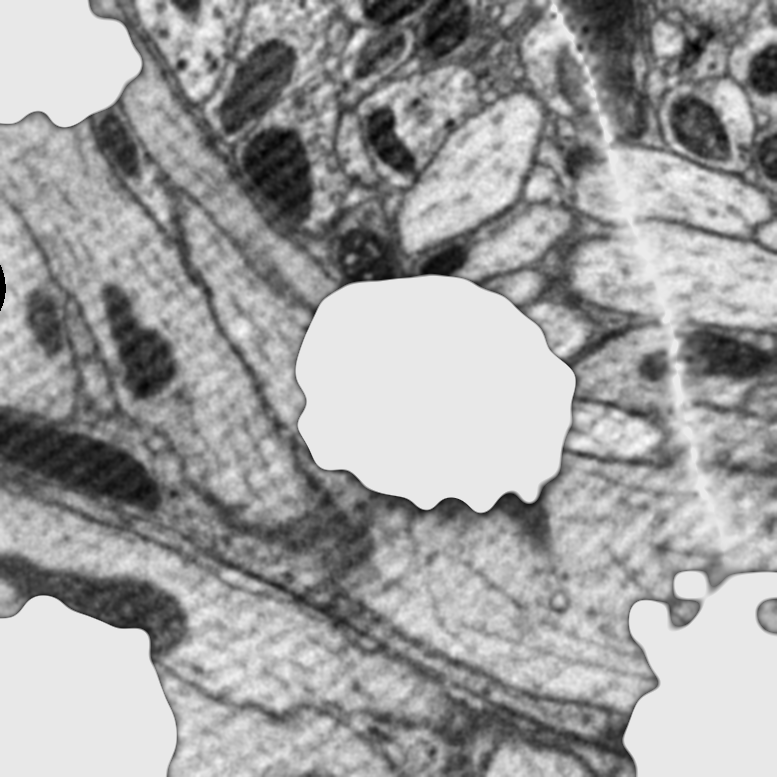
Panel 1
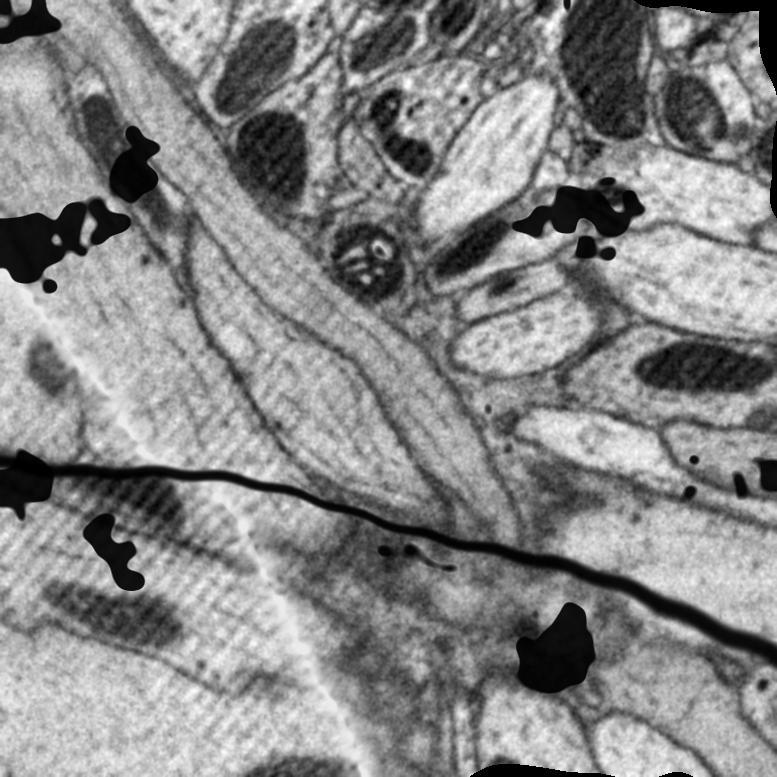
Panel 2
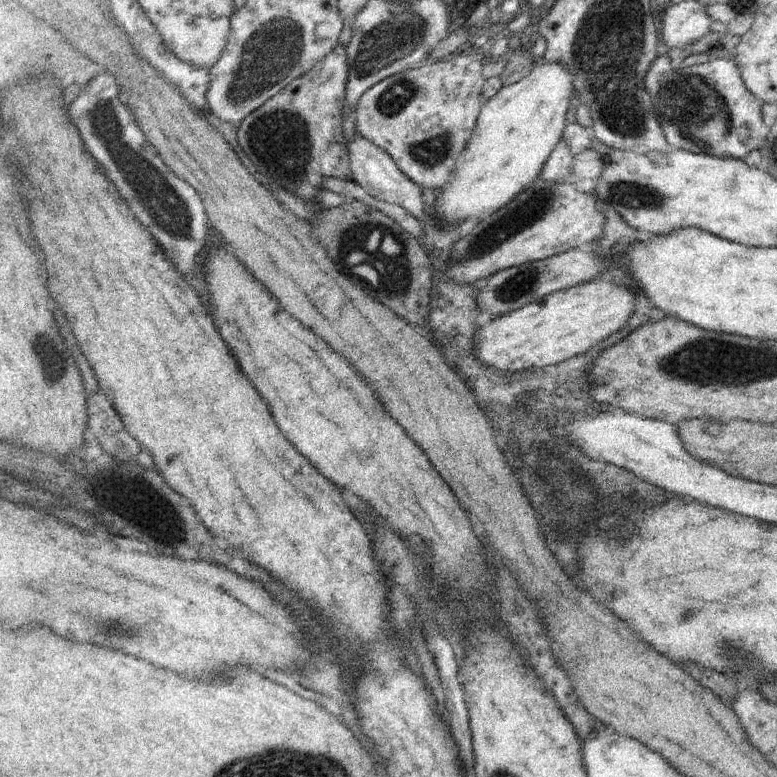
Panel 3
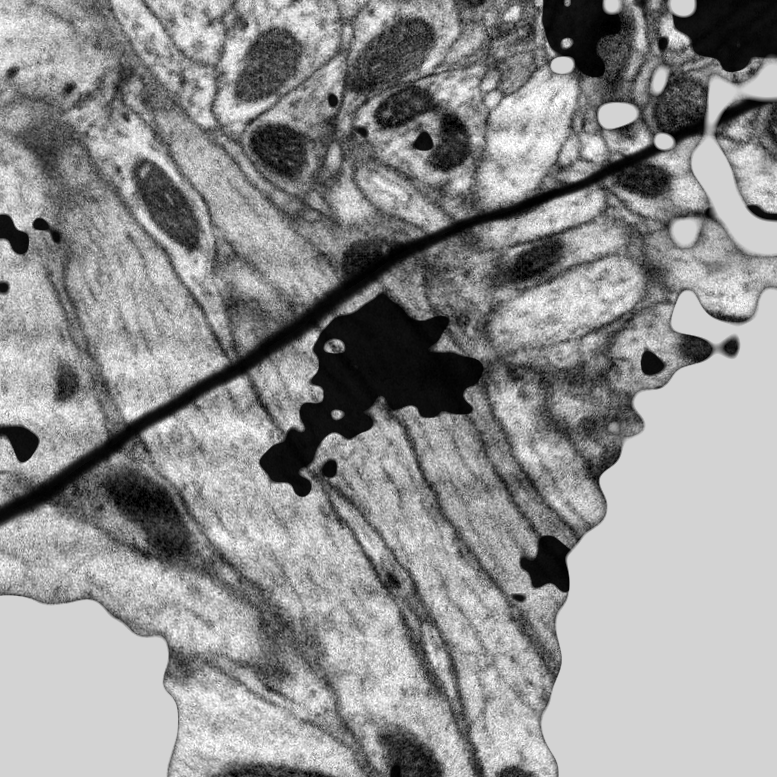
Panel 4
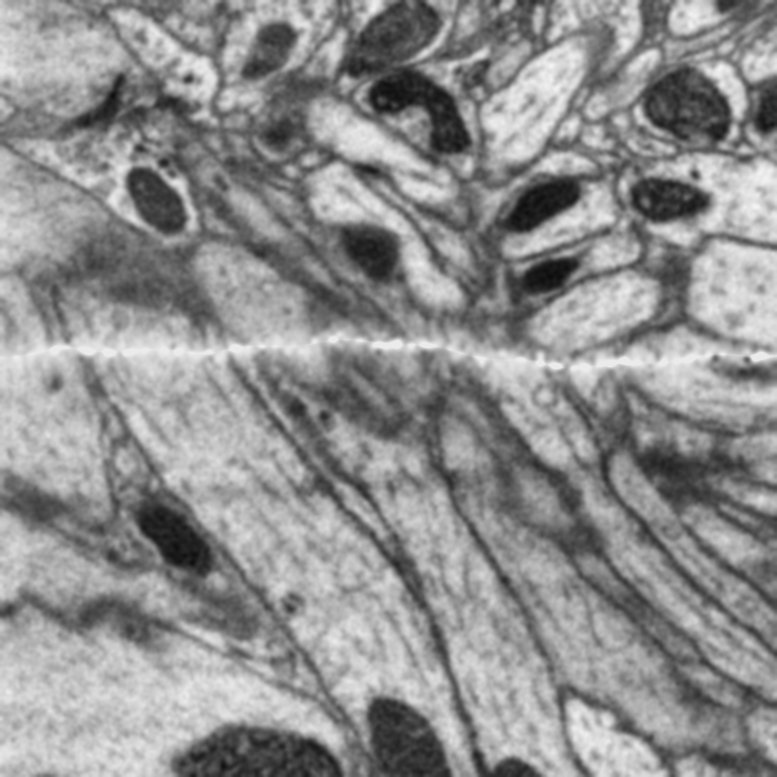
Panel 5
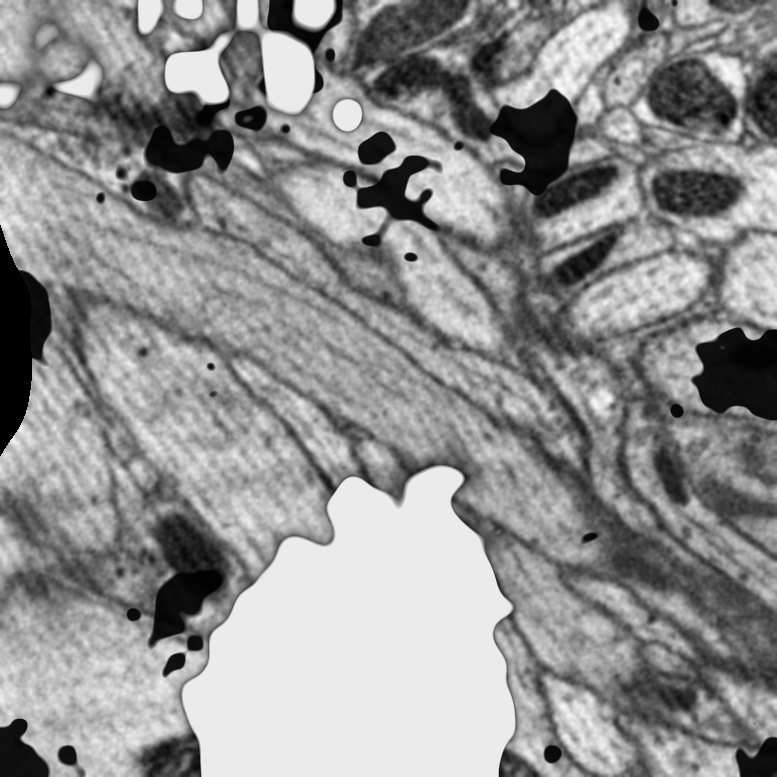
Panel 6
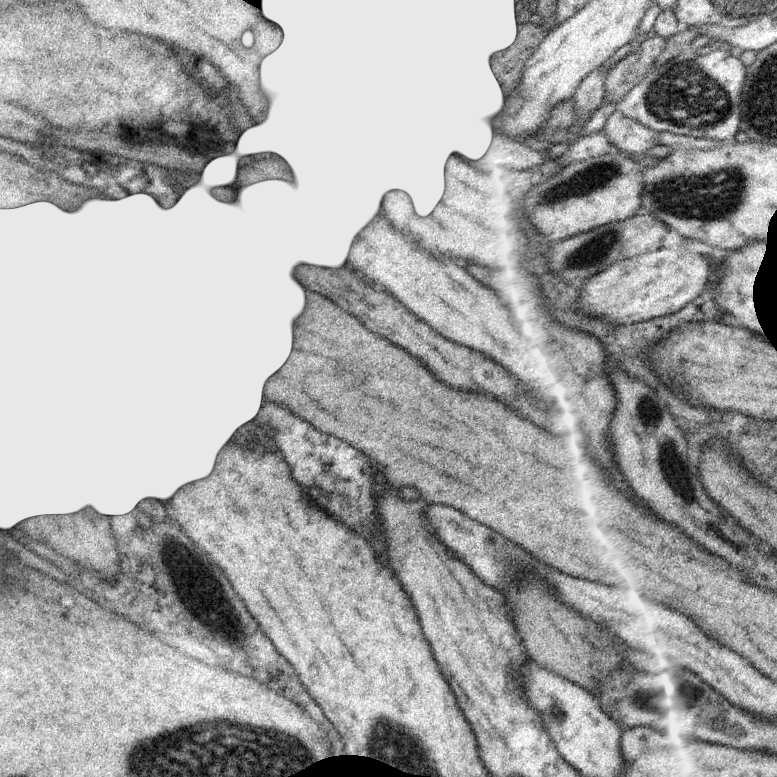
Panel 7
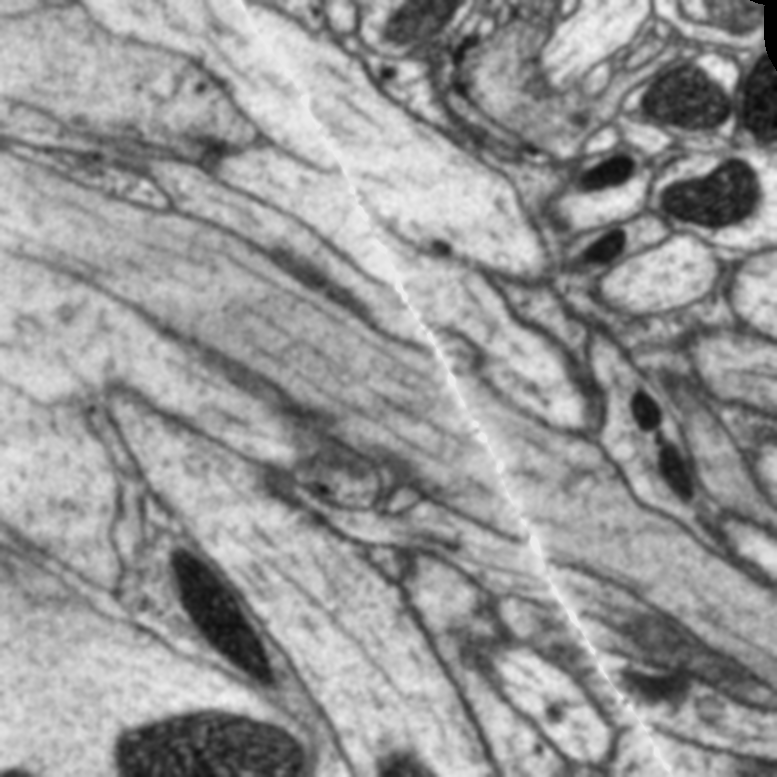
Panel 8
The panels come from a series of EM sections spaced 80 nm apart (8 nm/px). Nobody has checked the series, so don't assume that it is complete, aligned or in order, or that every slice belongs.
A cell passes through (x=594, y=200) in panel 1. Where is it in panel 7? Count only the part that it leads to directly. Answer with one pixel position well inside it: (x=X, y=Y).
(x=737, y=195)

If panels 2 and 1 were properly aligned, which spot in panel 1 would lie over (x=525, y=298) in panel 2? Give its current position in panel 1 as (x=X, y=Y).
(x=520, y=300)

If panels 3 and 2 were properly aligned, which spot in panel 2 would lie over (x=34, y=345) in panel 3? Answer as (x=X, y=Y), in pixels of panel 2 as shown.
(x=34, y=371)

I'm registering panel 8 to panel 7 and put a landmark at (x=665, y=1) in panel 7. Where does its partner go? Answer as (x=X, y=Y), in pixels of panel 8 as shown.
(x=664, y=2)

